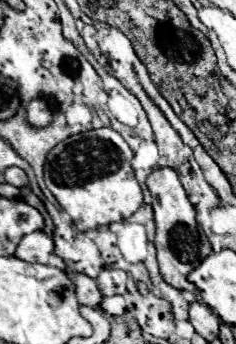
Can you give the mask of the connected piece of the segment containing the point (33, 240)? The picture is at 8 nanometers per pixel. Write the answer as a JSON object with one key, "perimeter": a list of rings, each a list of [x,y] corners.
{"perimeter":[[[36,230],[28,236],[24,236],[16,248],[16,258],[24,262],[40,262],[48,264],[50,256],[54,252],[54,240],[44,230]]]}

